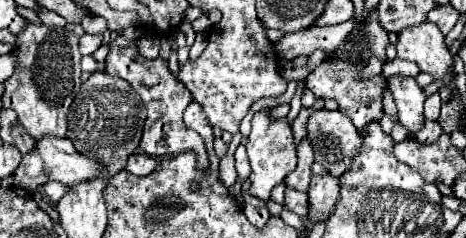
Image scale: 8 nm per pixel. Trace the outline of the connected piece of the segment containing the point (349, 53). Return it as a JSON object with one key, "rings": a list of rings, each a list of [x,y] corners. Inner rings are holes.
{"rings":[[[344,50],[340,54],[330,54],[316,70],[312,70],[306,76],[306,88],[310,88],[316,98],[332,98],[338,102],[340,112],[344,112],[352,124],[356,126],[358,132],[366,130],[366,126],[374,120],[380,120],[384,116],[382,108],[382,98],[384,98],[384,88],[386,88],[386,78],[384,76],[374,76],[374,78],[362,78],[362,68],[366,64],[366,56],[356,50]]]}

